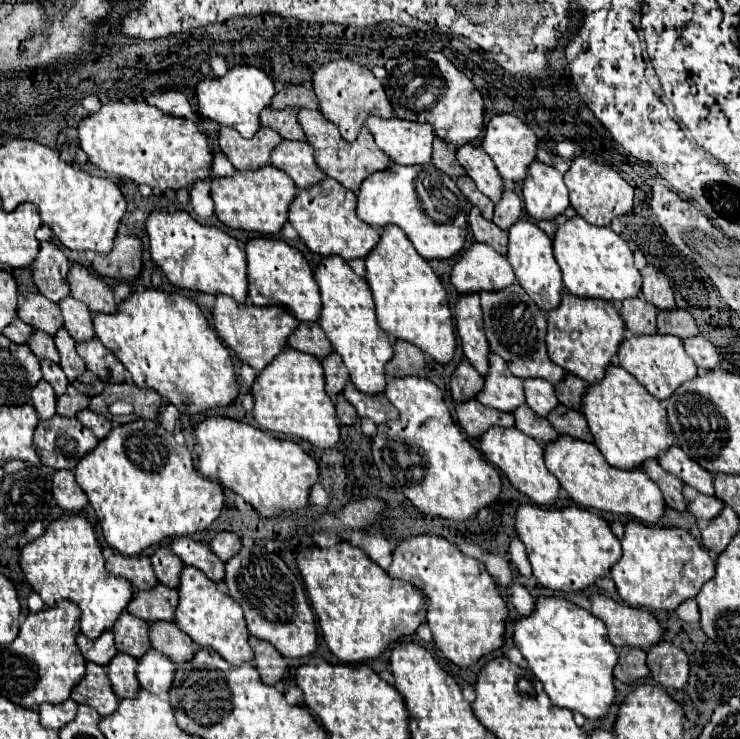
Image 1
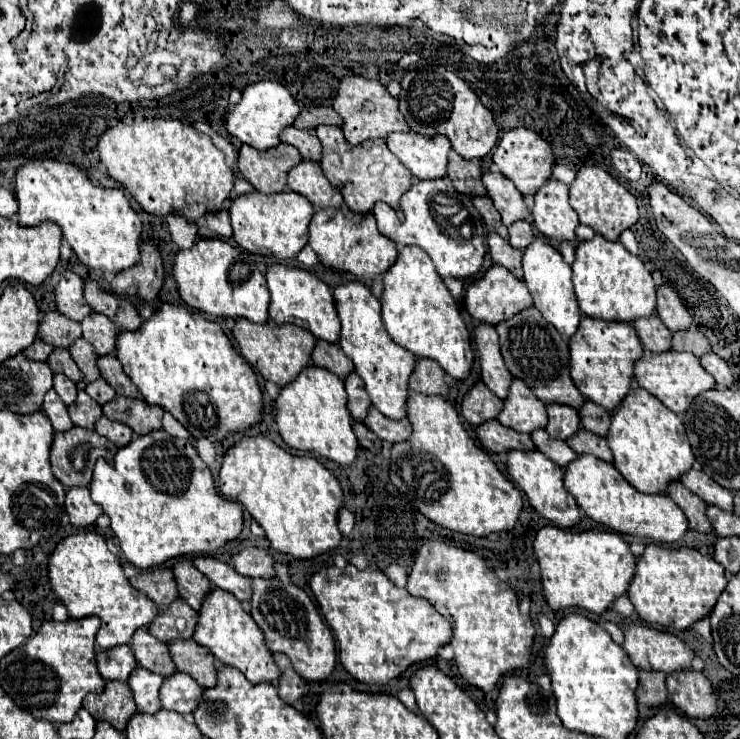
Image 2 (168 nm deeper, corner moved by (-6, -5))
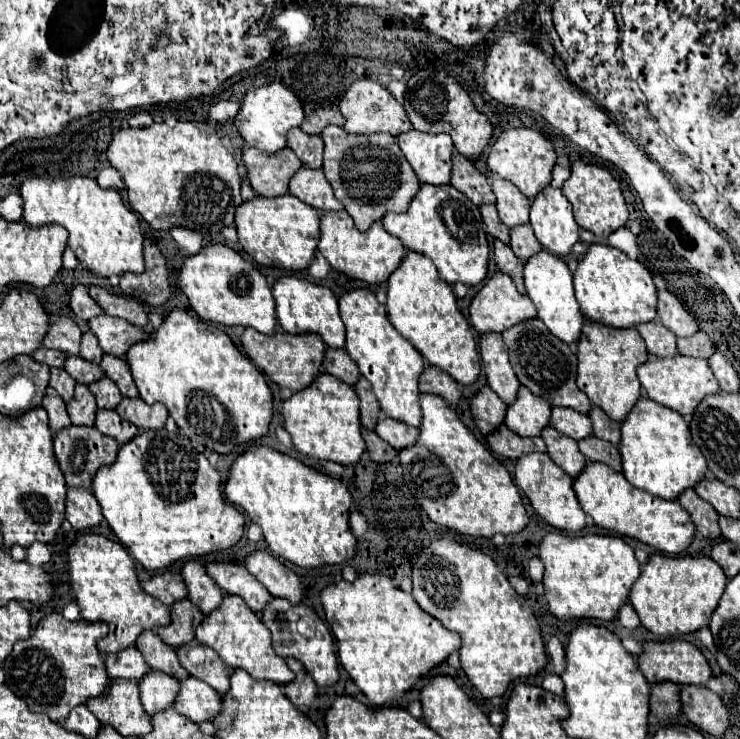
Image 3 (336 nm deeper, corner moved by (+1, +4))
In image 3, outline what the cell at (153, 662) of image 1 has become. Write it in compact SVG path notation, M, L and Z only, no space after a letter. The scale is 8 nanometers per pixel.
M189 676L179 682L179 698L173 708L193 722L211 720L221 710L221 696L209 684Z

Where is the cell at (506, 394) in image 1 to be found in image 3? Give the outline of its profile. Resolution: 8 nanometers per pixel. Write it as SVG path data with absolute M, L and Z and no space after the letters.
M521 386L515 402L507 406L505 426L519 436L539 436L541 428L549 424L549 416L551 404Z

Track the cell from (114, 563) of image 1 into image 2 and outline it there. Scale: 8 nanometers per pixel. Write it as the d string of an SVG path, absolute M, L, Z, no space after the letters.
M170 569L140 573L138 577L132 577L130 583L134 589L138 589L146 597L150 597L158 607L168 607L174 599L178 599L176 579Z

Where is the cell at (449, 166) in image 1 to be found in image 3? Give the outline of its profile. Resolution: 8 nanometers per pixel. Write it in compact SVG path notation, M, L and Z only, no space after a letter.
M459 152L453 154L453 168L451 168L451 186L463 192L473 204L485 204L495 202L495 196L491 192L491 186L487 178L473 166L473 162L467 156L461 156Z

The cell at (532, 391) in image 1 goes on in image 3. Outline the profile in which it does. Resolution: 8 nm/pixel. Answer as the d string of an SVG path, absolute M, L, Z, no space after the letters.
M553 408L549 426L573 440L581 440L591 434L591 420L585 414L579 414L569 408Z

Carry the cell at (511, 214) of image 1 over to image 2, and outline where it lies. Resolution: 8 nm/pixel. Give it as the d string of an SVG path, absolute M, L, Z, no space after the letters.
M516 221L516 225L510 225L508 231L510 231L510 245L520 251L524 251L536 237L534 227L528 221Z

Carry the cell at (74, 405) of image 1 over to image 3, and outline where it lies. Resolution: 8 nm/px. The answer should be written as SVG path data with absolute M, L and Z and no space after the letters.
M77 384L75 386L75 396L67 402L67 414L69 414L71 422L93 426L95 410L97 410L95 396L87 390L85 384Z

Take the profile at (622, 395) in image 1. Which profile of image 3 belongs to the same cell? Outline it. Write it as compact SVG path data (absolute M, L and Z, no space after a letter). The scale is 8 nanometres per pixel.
M643 396L621 422L619 454L623 476L635 488L667 500L675 500L685 488L693 488L707 472L707 462L691 442L689 426L683 416Z

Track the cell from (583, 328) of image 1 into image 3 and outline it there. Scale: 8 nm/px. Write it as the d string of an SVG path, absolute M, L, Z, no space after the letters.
M587 320L577 342L579 390L587 394L593 406L599 406L609 418L619 422L627 416L627 412L635 406L641 396L641 384L637 380L635 370L645 360L647 348L635 328L627 328L627 332L615 332L613 328L603 328L603 324L591 324L591 320Z

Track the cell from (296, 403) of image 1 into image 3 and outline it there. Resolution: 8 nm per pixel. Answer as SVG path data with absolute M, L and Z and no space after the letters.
M323 372L307 388L287 398L283 402L281 414L285 422L283 426L291 434L297 452L339 464L359 462L365 450L365 442L361 438L361 424L359 424L359 398L349 384Z

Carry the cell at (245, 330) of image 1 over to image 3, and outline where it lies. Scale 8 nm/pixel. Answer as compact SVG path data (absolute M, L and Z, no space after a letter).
M245 328L241 336L243 350L251 358L251 362L275 384L289 388L293 392L303 390L313 382L313 378L321 372L321 360L325 352L325 344L321 344L321 336L317 334L289 334L283 330L277 330L275 334L267 336L261 332L255 332L255 328Z

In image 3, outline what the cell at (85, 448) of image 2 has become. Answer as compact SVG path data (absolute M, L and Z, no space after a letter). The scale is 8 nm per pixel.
M71 424L69 428L63 428L63 430L55 432L53 448L55 448L55 458L57 458L57 464L63 472L63 476L65 476L67 486L91 488L91 480L93 480L97 468L103 466L103 464L113 464L115 462L119 444L113 438L95 430L93 426L75 426L75 424Z

